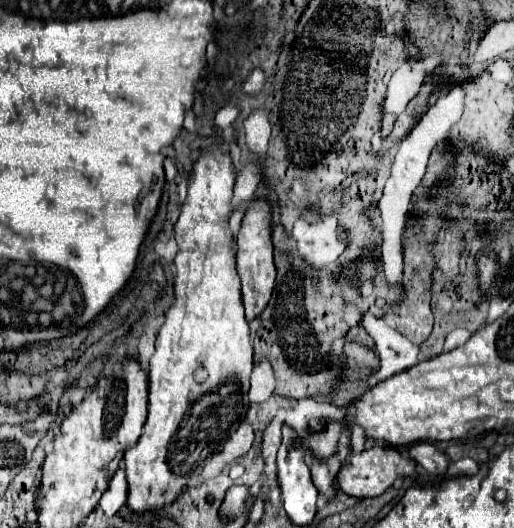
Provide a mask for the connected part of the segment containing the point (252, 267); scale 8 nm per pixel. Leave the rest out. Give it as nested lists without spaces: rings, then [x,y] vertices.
[[[259,200],[253,206],[249,206],[243,218],[243,226],[237,236],[237,274],[241,278],[241,298],[247,310],[247,320],[255,320],[267,306],[275,282],[273,246],[271,246],[271,210],[265,200]]]

